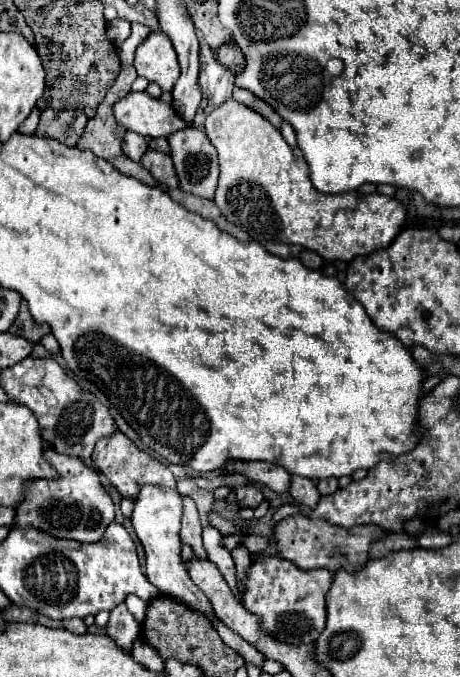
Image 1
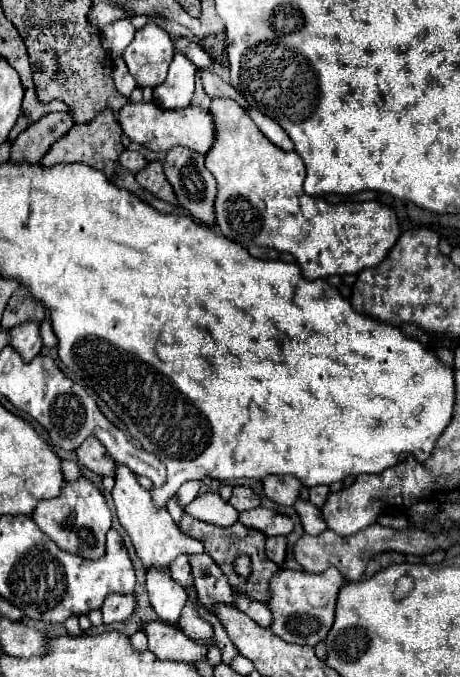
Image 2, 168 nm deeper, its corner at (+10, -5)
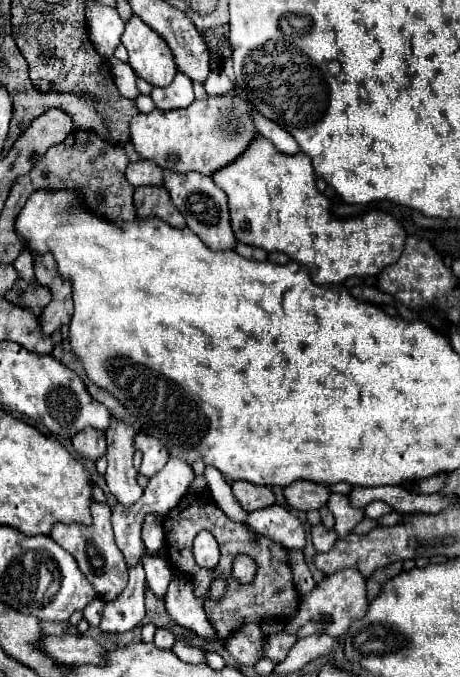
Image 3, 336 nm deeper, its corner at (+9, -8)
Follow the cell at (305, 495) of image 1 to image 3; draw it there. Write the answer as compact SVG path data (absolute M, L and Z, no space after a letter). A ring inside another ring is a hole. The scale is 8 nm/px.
M315 525L315 527L311 527L311 539L313 539L315 549L325 553L325 551L329 551L335 545L337 535L335 535L335 531L325 529L323 525Z

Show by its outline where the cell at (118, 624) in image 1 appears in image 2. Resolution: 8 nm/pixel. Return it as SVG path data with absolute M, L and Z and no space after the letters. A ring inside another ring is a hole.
M110 592L102 604L102 622L114 624L114 622L126 622L134 610L136 610L136 594L118 594Z

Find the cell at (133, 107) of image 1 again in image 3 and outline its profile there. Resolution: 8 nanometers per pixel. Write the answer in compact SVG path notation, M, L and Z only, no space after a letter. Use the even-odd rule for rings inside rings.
M235 89L233 95L193 101L185 109L153 109L151 113L139 113L131 119L129 133L135 151L143 159L161 165L161 169L177 173L199 171L203 175L211 175L213 171L225 167L225 163L231 163L231 159L237 159L237 155L257 135L257 129L251 117L251 105L241 95L241 89Z

